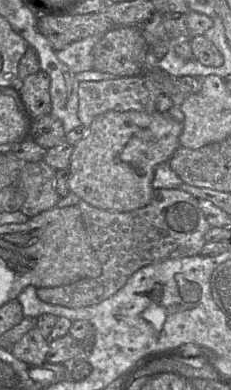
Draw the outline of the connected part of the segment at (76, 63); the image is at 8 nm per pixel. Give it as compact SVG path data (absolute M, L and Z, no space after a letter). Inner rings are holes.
M104 34L75 41L56 52L57 58L74 73L93 70L92 49Z

